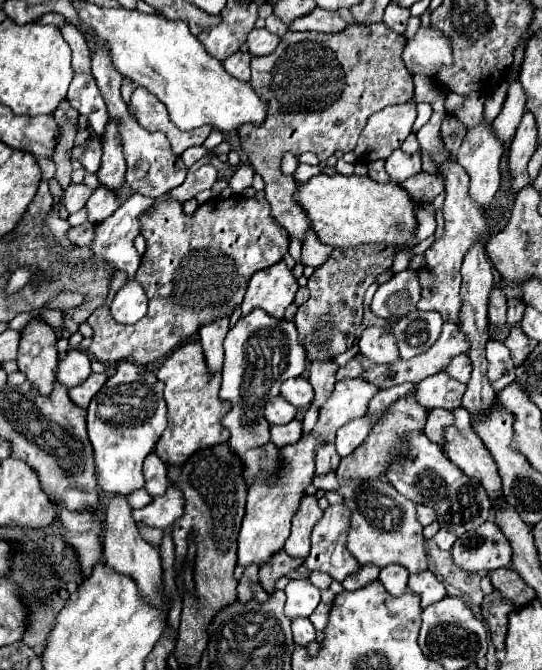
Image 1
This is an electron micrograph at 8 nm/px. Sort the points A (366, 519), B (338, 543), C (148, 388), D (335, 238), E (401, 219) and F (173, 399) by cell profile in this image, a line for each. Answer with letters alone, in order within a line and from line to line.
A
B
C
D E
F

